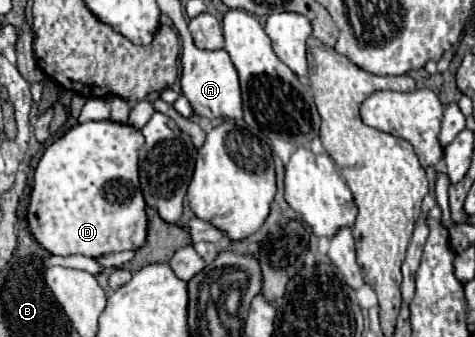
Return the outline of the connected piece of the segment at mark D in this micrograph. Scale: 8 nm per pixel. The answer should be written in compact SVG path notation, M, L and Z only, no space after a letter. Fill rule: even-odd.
M113 120L85 122L73 126L53 144L49 144L35 168L33 190L29 196L27 224L31 236L51 254L57 256L89 256L101 258L111 252L135 250L143 246L147 236L147 204L141 196L139 186L139 166L137 156L145 138L139 130L129 124L119 124Z

